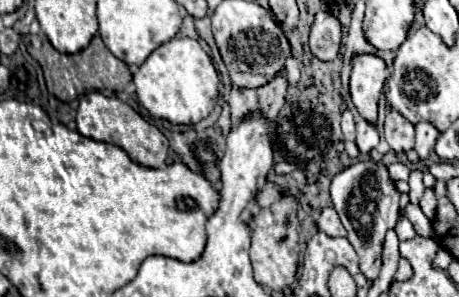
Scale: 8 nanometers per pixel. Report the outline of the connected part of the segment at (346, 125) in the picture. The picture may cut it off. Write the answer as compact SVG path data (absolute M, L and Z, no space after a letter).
M346 110L342 113L341 128L344 134L344 138L347 141L355 141L356 138L356 126L352 112Z

